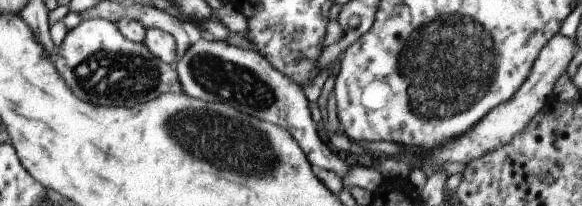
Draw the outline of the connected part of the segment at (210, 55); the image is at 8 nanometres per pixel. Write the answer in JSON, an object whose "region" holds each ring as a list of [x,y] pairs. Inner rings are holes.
{"region":[[[201,37],[195,43],[189,44],[189,48],[176,58],[173,67],[176,70],[177,80],[181,84],[183,94],[207,102],[223,102],[247,116],[283,128],[297,142],[310,166],[330,170],[333,174],[343,177],[347,174],[350,166],[345,162],[343,154],[351,152],[360,155],[369,152],[350,142],[345,134],[329,132],[325,128],[327,121],[326,99],[328,93],[332,91],[335,79],[332,69],[328,72],[316,102],[327,138],[341,154],[333,154],[319,139],[309,106],[307,106],[308,101],[303,95],[301,87],[297,86],[295,82],[291,82],[287,76],[283,76],[279,70],[275,70],[259,53],[241,49],[225,41]]]}

